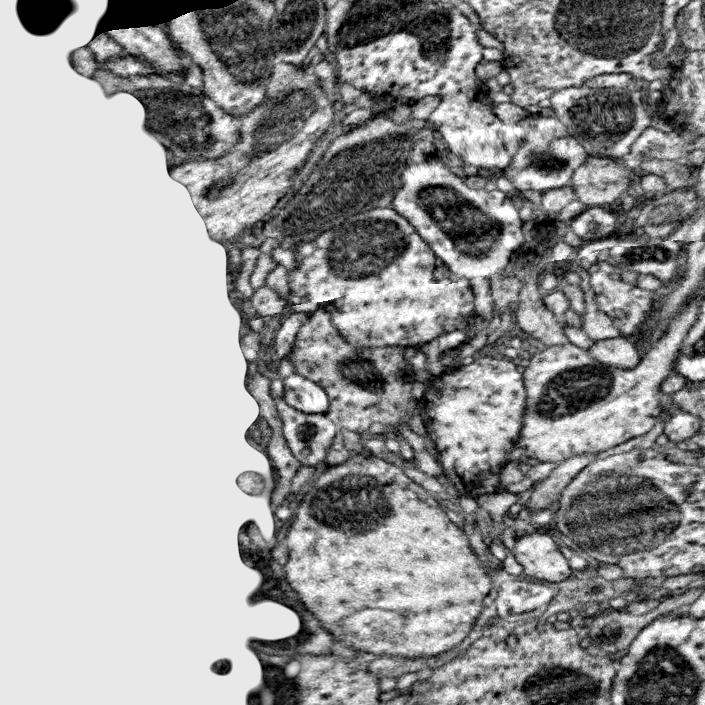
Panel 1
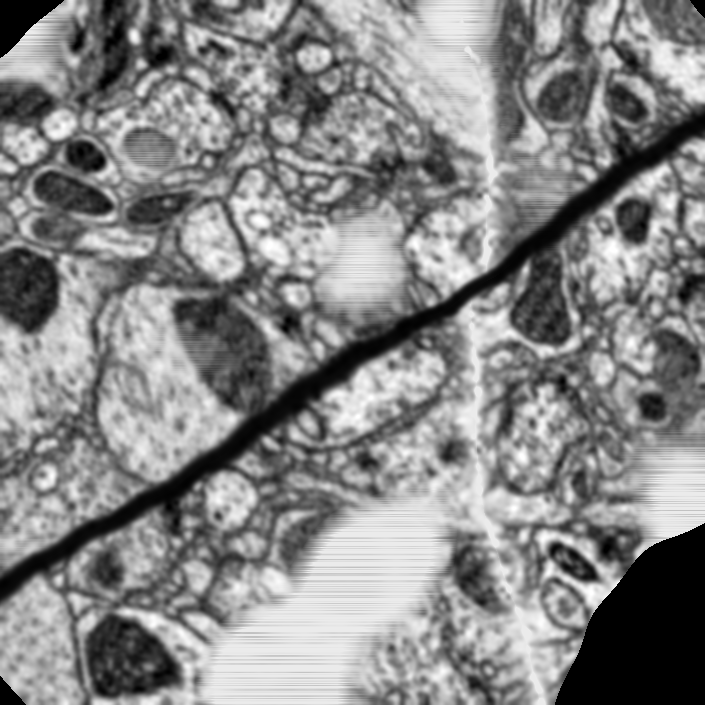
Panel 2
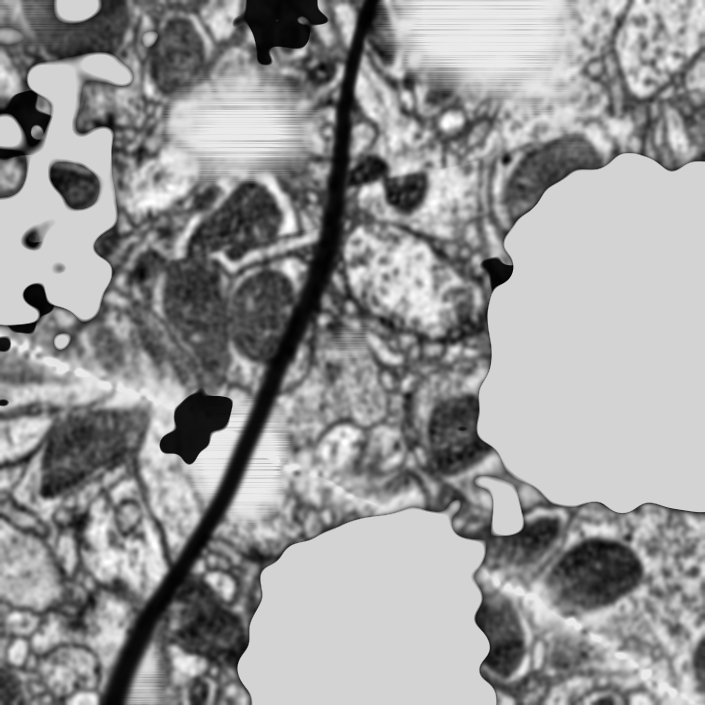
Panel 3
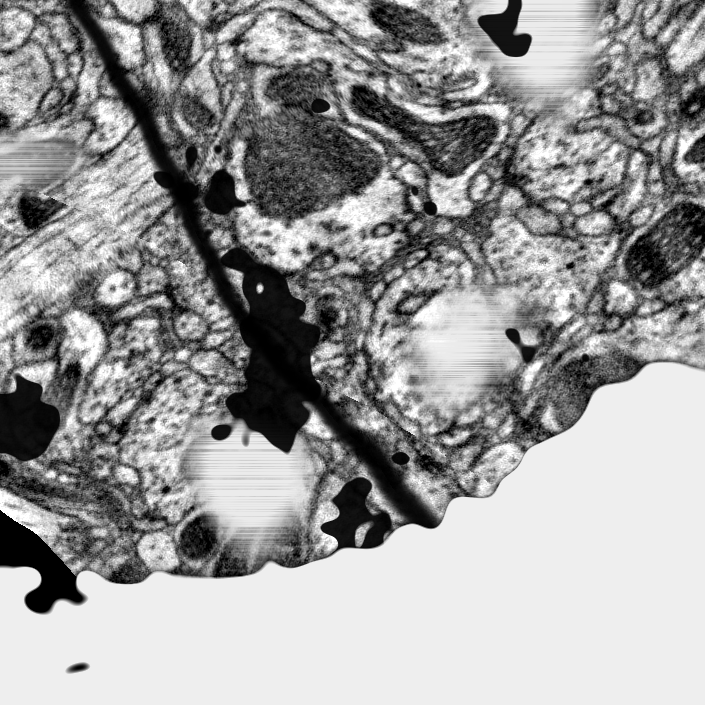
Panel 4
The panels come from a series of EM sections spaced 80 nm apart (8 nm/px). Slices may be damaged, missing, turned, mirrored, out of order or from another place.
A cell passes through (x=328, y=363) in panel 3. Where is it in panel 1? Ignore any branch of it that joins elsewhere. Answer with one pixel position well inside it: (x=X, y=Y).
(x=359, y=384)

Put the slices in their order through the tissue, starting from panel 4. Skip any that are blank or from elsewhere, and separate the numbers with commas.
4, 2, 3, 1

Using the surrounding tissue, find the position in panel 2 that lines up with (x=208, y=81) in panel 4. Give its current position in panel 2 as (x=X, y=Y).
(x=534, y=148)

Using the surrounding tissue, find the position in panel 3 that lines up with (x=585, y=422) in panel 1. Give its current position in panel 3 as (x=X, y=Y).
(x=441, y=189)

